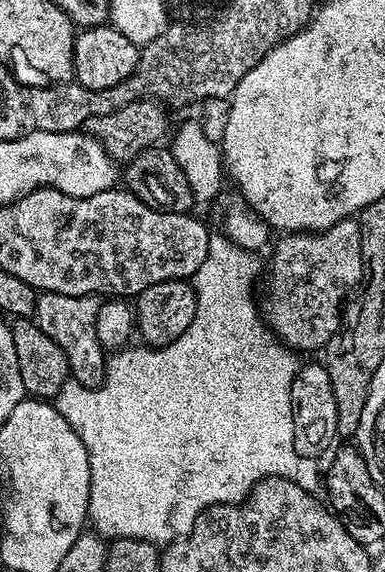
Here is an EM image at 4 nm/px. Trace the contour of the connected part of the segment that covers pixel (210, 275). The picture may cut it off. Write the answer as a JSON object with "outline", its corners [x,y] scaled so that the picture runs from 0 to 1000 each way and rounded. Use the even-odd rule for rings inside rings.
{"outline":[[[564,406],[548,409],[543,420],[543,441],[532,448],[532,455],[522,460],[522,469],[512,469],[506,484],[501,488],[501,498],[506,503],[506,516],[512,517],[512,545],[501,552],[501,566],[491,566],[491,573],[481,573],[481,580],[470,580],[470,587],[460,587],[460,594],[449,594],[449,601],[436,605],[418,605],[410,608],[369,608],[371,612],[340,612],[343,608],[319,608],[296,621],[299,626],[286,628],[283,638],[273,647],[273,666],[262,675],[213,675],[208,668],[179,664],[158,678],[158,685],[138,699],[138,706],[158,720],[158,727],[169,727],[169,734],[179,734],[179,741],[190,748],[190,755],[200,755],[200,762],[210,762],[210,776],[221,776],[221,790],[231,790],[231,811],[236,813],[236,851],[231,853],[231,888],[226,890],[226,902],[234,918],[244,921],[249,928],[270,942],[301,944],[309,941],[353,941],[356,944],[382,946],[387,941],[434,942],[455,939],[457,934],[470,934],[486,927],[488,920],[496,920],[496,907],[514,899],[519,886],[535,885],[538,878],[553,878],[561,872],[569,876],[590,876],[603,871],[621,871],[623,864],[631,864],[634,857],[642,857],[642,850],[652,848],[665,836],[673,836],[683,829],[722,827],[735,836],[756,836],[766,832],[766,827],[777,822],[782,813],[782,802],[771,783],[761,783],[761,706],[756,705],[756,673],[766,663],[766,649],[777,645],[782,633],[771,629],[769,614],[743,607],[722,591],[712,589],[688,568],[686,558],[678,554],[675,537],[668,533],[662,521],[662,491],[675,491],[678,481],[688,472],[686,453],[673,453],[675,446],[660,437],[639,437],[631,432],[621,432],[618,427],[605,425],[582,413],[577,407]]]}

